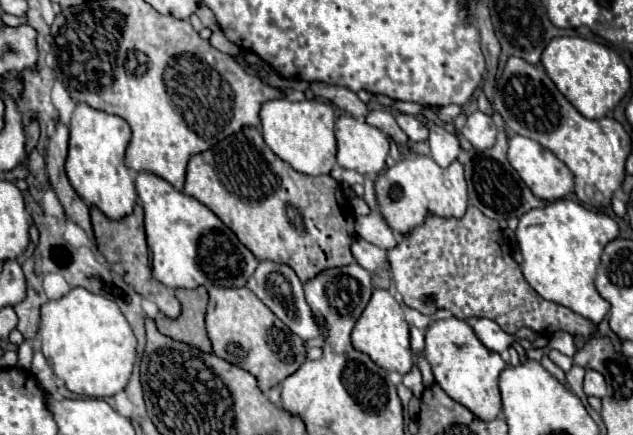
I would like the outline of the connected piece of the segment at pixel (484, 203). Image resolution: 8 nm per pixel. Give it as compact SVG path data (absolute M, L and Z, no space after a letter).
M494 112L492 120L498 126L498 142L496 146L488 148L488 150L476 150L472 148L470 152L460 156L460 162L464 164L464 174L466 174L466 184L468 184L468 200L470 204L474 204L478 210L482 210L488 218L500 220L500 216L504 220L508 218L520 218L524 212L532 210L532 208L540 208L544 206L542 200L538 200L528 186L522 182L522 178L516 174L516 170L510 166L508 158L506 158L506 150L508 150L508 138L504 132L504 122L500 118L500 114Z

